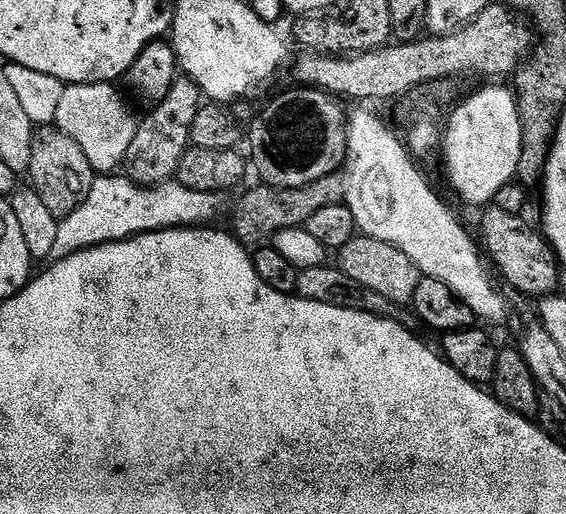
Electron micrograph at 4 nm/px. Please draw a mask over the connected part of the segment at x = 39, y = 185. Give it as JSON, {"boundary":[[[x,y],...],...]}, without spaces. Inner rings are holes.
{"boundary":[[[44,126],[36,132],[36,141],[32,144],[32,161],[27,175],[32,176],[31,187],[46,202],[46,210],[58,218],[69,216],[90,194],[90,186],[97,178],[97,173],[90,166],[90,158],[82,152],[82,146],[70,138],[70,134],[60,131],[55,126]]]}

